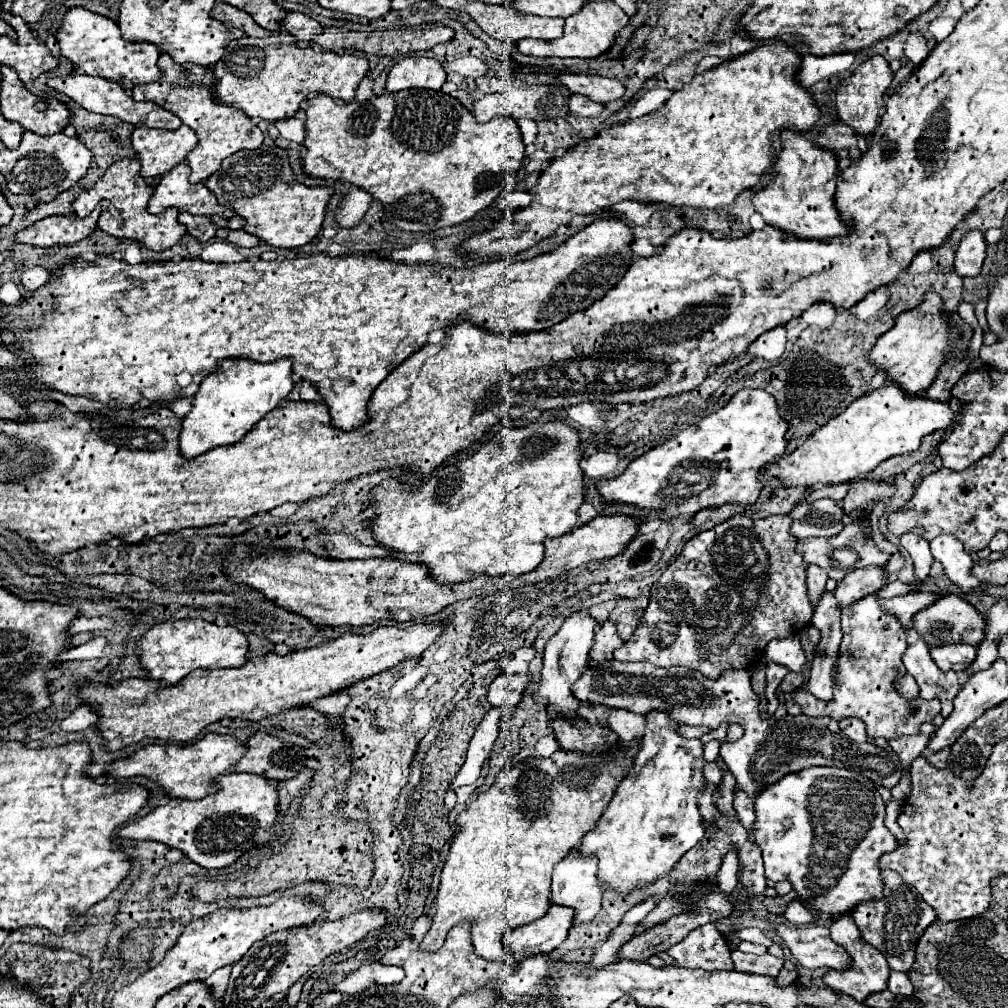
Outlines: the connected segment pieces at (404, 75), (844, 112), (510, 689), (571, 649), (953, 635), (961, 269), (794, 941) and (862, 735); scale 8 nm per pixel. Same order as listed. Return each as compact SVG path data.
M424 56L402 58L388 74L386 90L398 92L406 88L428 88L440 90L446 82L446 72L440 62Z
M876 54L876 56L868 58L866 62L862 62L856 68L856 72L850 78L842 80L840 86L836 88L836 112L838 112L838 118L844 124L852 126L854 130L862 132L866 138L870 138L870 134L876 128L876 116L880 116L880 110L884 106L884 94L886 94L886 90L888 90L888 86L892 82L892 78L894 78L894 72L890 70L888 62L880 54Z
M500 674L488 688L488 702L492 706L516 708L524 696L526 686L530 684L532 674Z
M578 610L564 620L560 630L544 646L542 682L538 684L538 692L534 698L536 702L552 704L558 716L578 716L578 708L582 704L572 696L570 686L582 676L582 672L588 666L586 662L588 662L588 654L592 648L592 640L594 640L594 626L596 626L596 620L588 614L588 610Z
M942 596L940 600L936 600L936 604L932 604L932 608L926 608L924 612L920 612L920 616L916 616L916 632L920 636L928 636L924 640L930 640L930 644L980 644L984 640L984 626L986 626L986 618L966 600L962 600L960 596Z
M970 230L960 240L960 246L956 250L954 270L962 278L978 276L984 258L986 258L986 240L984 240L984 234L980 230Z
M772 924L776 934L784 940L784 944L792 950L794 958L810 970L816 968L834 968L848 970L852 966L852 958L830 938L830 930L826 926L808 924L808 926L792 926L792 924Z
M856 718L840 720L840 730L854 742L864 742L866 740L866 730L864 730L862 720L856 720Z

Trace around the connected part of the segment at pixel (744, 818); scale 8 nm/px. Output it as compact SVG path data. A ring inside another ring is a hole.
M734 792L734 794L736 794L736 798L734 798L734 810L736 810L736 814L738 814L740 822L748 828L748 832L750 832L750 840L754 842L754 838L752 838L752 824L754 824L754 800L752 800L748 794L744 794L744 792Z

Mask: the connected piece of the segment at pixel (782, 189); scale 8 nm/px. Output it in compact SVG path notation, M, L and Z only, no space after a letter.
M786 128L780 134L782 152L774 164L770 182L752 198L754 208L762 214L764 222L778 226L800 238L834 238L846 232L834 204L838 162L830 150L816 146L798 130Z

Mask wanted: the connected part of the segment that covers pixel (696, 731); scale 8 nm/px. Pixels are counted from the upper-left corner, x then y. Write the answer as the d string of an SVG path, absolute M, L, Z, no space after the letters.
M678 726L676 732L684 738L700 738L702 734L708 732L708 728L704 728L704 726Z

